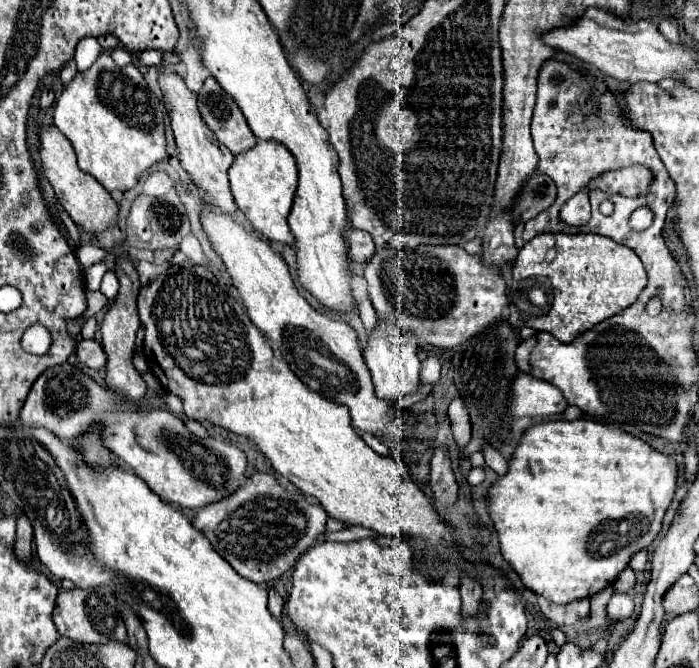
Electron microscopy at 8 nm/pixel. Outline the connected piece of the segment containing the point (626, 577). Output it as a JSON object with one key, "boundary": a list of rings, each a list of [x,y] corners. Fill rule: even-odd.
{"boundary":[[[628,566],[620,576],[618,576],[618,582],[614,582],[614,592],[622,592],[622,594],[626,594],[626,592],[630,592],[632,588],[636,586],[636,574],[634,574],[634,570]]]}

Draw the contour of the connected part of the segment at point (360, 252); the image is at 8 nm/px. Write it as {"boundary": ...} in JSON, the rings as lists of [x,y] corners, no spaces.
{"boundary":[[[346,230],[346,240],[348,240],[348,252],[354,262],[368,262],[368,258],[374,256],[376,246],[370,234],[364,230]]]}

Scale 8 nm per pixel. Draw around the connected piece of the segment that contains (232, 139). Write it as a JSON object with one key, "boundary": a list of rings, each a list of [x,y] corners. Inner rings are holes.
{"boundary":[[[212,76],[206,78],[198,94],[198,110],[208,128],[232,154],[240,154],[256,144],[248,122],[242,118],[242,110],[238,110],[238,104],[218,86],[218,82],[214,82]]]}

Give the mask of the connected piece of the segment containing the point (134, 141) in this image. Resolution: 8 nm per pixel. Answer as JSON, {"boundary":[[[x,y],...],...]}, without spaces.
{"boundary":[[[102,52],[86,72],[76,74],[76,78],[62,90],[62,96],[54,106],[54,126],[70,140],[78,156],[78,166],[94,176],[108,192],[132,190],[150,166],[166,158],[164,104],[160,104],[150,92],[144,76],[134,64],[118,68],[110,58],[110,52]]]}

